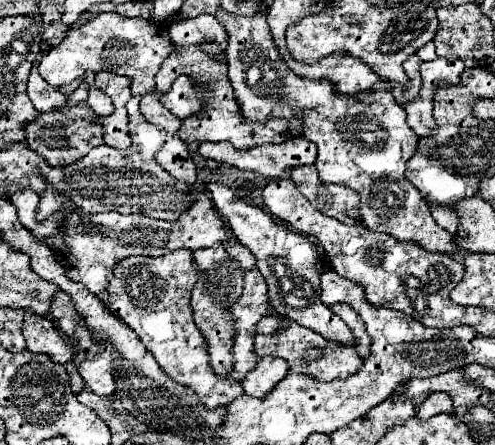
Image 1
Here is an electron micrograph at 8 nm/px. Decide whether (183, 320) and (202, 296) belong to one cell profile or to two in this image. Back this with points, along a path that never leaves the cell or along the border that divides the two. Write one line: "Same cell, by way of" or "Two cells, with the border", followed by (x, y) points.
Two cells, with the border (192, 252), (198, 277), (190, 300), (194, 322), (207, 342), (211, 369), (218, 375), (218, 378), (226, 378), (228, 380), (232, 378)

